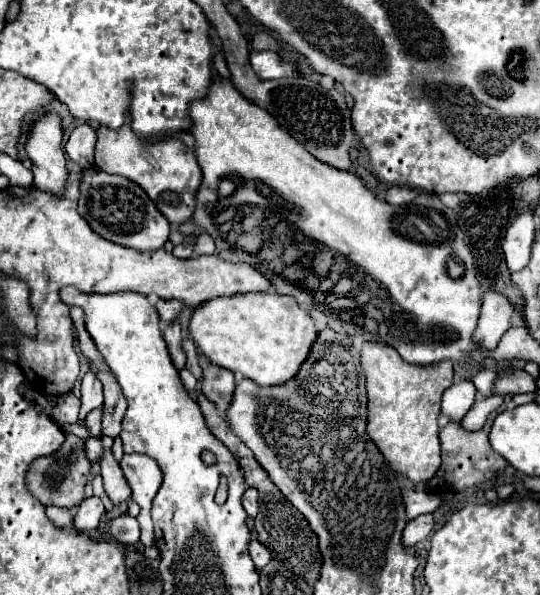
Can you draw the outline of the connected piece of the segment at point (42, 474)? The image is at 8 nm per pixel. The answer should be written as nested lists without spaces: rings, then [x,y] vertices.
[[[66,435],[66,441],[58,453],[36,459],[26,473],[26,487],[42,505],[56,505],[66,509],[74,509],[82,503],[86,481],[88,481],[88,457],[84,451],[84,441],[74,435]]]

